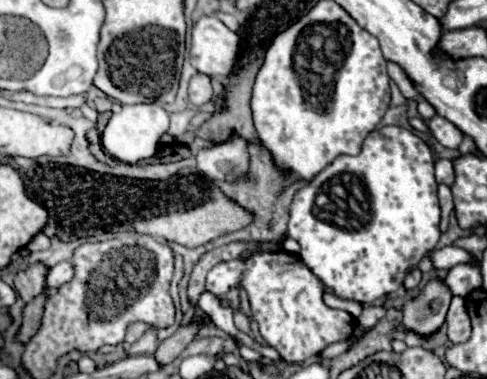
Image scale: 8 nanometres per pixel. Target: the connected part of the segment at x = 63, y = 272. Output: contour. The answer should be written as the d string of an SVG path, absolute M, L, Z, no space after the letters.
M60 262L52 268L48 268L48 276L44 280L46 288L60 288L62 284L66 284L72 278L72 264L70 262Z

